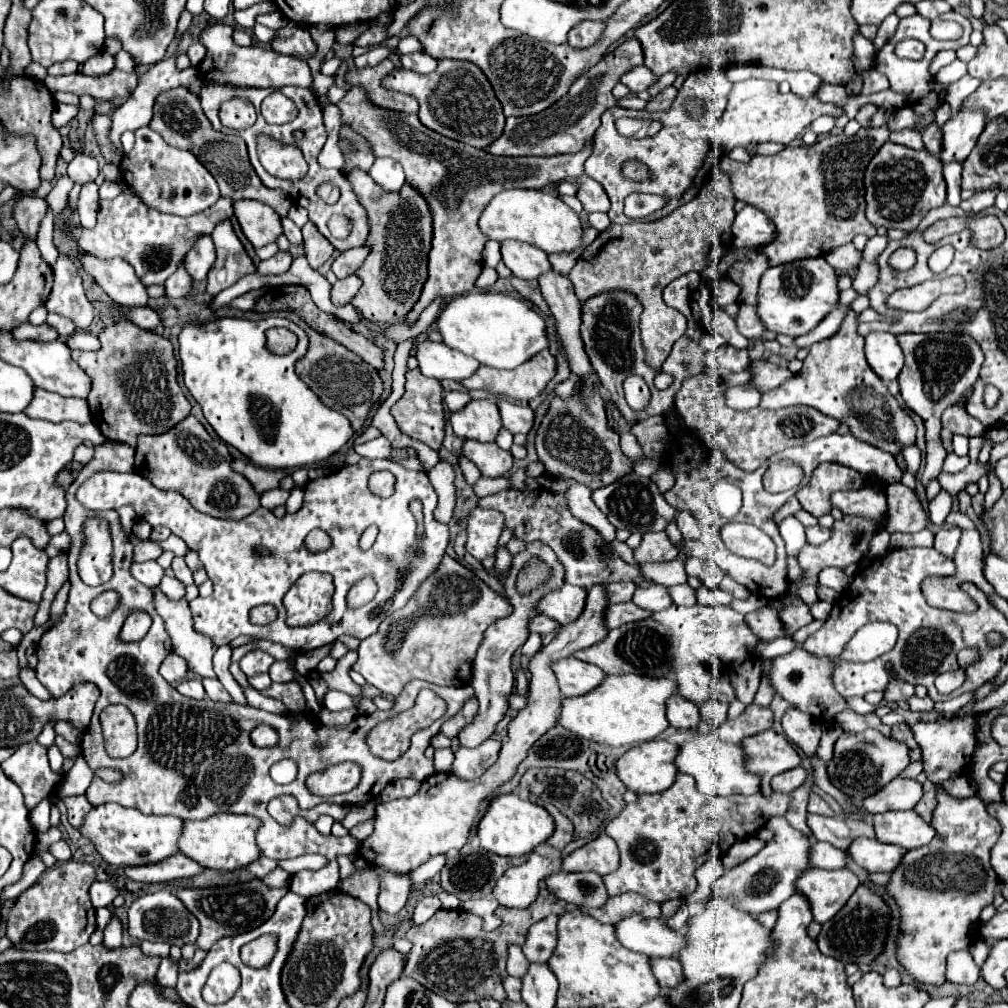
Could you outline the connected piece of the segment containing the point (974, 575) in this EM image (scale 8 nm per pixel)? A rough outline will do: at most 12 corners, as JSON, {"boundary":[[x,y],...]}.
{"boundary":[[962,531],[956,549],[956,579],[994,589],[982,575],[982,541]]}

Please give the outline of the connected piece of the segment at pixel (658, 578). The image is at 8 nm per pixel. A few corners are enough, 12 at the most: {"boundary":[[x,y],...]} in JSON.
{"boundary":[[680,553],[672,563],[646,563],[640,571],[648,581],[672,587],[686,583]]}

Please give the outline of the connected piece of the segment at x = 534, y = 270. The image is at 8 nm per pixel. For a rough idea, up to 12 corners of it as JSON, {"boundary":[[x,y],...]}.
{"boundary":[[506,239],[502,261],[516,277],[550,269],[540,247]]}

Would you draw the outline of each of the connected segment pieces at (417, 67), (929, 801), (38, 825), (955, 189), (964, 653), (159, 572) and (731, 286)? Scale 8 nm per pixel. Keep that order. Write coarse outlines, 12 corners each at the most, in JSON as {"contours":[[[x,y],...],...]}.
{"contours":[[[428,53],[400,55],[400,65],[416,73],[436,69]],[[924,783],[924,797],[914,811],[930,823],[938,805],[934,783]],[[50,799],[38,805],[30,815],[34,829],[40,833],[50,829]],[[962,165],[943,166],[947,186],[946,202],[959,206]],[[976,647],[958,651],[958,663],[966,669],[970,663],[978,663],[980,653]],[[156,561],[132,563],[130,573],[146,587],[160,585],[164,569]],[[728,277],[714,287],[718,307],[734,303],[740,287]]]}

